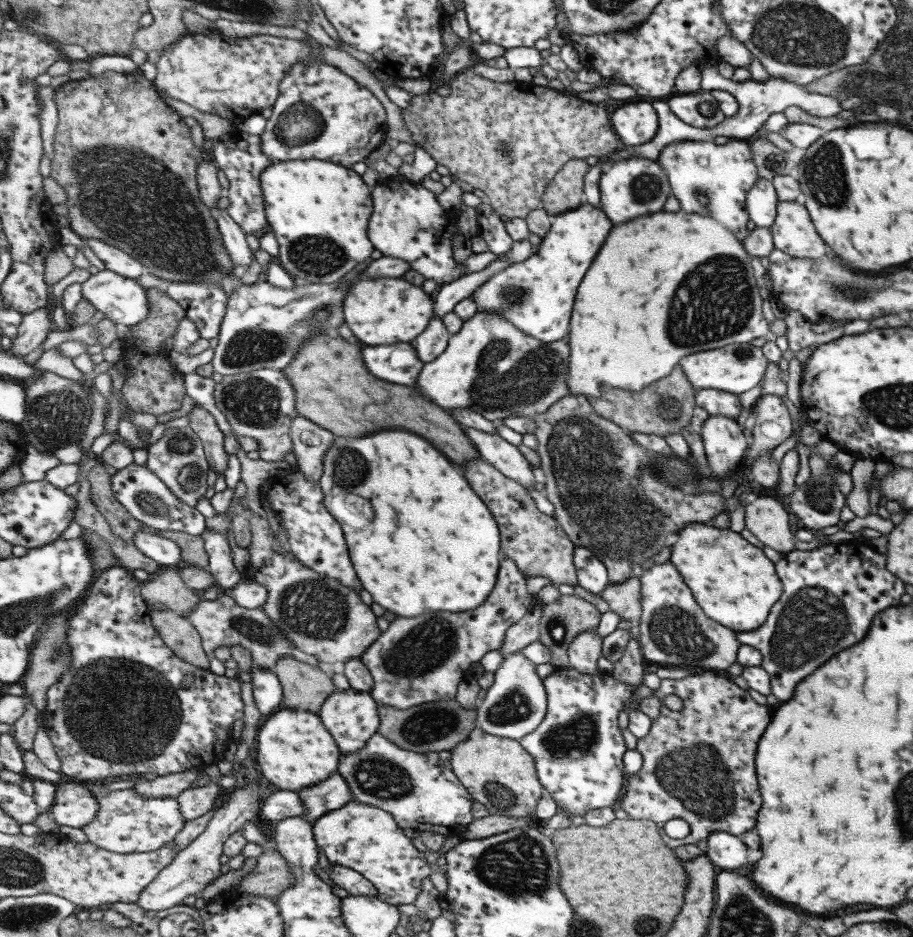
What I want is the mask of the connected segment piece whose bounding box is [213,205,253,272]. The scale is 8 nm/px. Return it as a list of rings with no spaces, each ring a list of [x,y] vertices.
[[[214,205],[213,212],[215,214],[213,218],[215,218],[223,246],[232,260],[233,269],[238,272],[246,270],[248,264],[251,262],[253,251],[247,247],[243,232],[231,220],[225,209],[219,209]]]

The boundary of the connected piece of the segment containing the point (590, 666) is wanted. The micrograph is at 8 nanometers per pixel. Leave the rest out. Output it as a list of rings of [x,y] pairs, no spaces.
[[[595,630],[576,634],[566,648],[567,668],[576,674],[597,674],[601,643],[602,638],[598,637]]]

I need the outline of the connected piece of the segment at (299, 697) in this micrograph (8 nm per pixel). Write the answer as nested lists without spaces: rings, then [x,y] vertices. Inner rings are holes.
[[[291,655],[280,656],[273,672],[282,688],[282,706],[287,709],[317,714],[325,698],[335,690],[323,668],[303,663]]]

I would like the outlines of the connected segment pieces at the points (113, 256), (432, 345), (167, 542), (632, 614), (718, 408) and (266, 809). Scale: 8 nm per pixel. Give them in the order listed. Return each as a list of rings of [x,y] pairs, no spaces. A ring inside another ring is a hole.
[[[98,238],[86,239],[85,243],[91,248],[93,254],[103,262],[105,270],[115,272],[128,279],[137,279],[142,272],[145,272],[144,267],[139,264],[137,259],[131,258],[119,248],[115,248]]]
[[[433,315],[425,330],[411,340],[417,358],[426,363],[437,358],[445,350],[450,334],[447,332],[445,325],[438,316]]]
[[[147,528],[132,536],[132,543],[143,555],[151,558],[158,567],[180,568],[180,548],[166,536],[157,535]]]
[[[629,576],[622,583],[607,583],[598,594],[607,604],[608,609],[618,614],[631,624],[640,617],[640,580]]]
[[[710,388],[694,389],[694,403],[711,416],[726,416],[731,420],[736,420],[741,412],[737,395]]]
[[[277,790],[267,796],[258,809],[257,820],[281,820],[283,817],[301,816],[306,812],[295,791]]]

